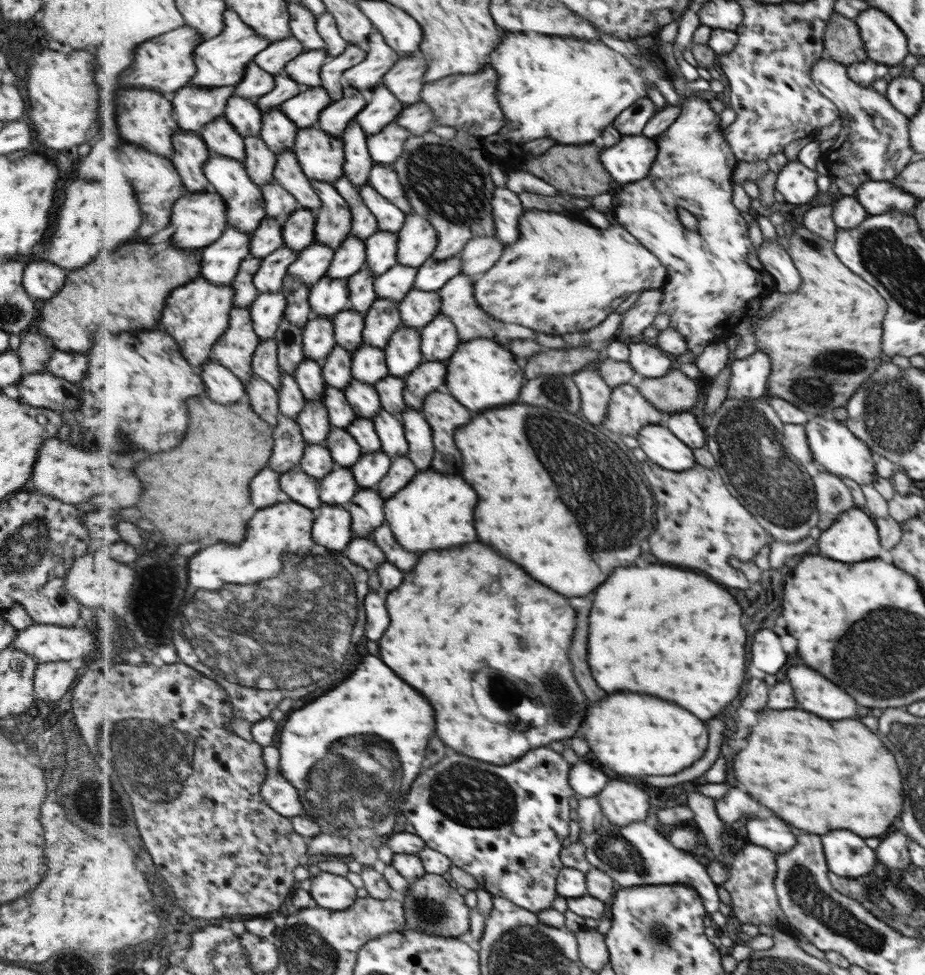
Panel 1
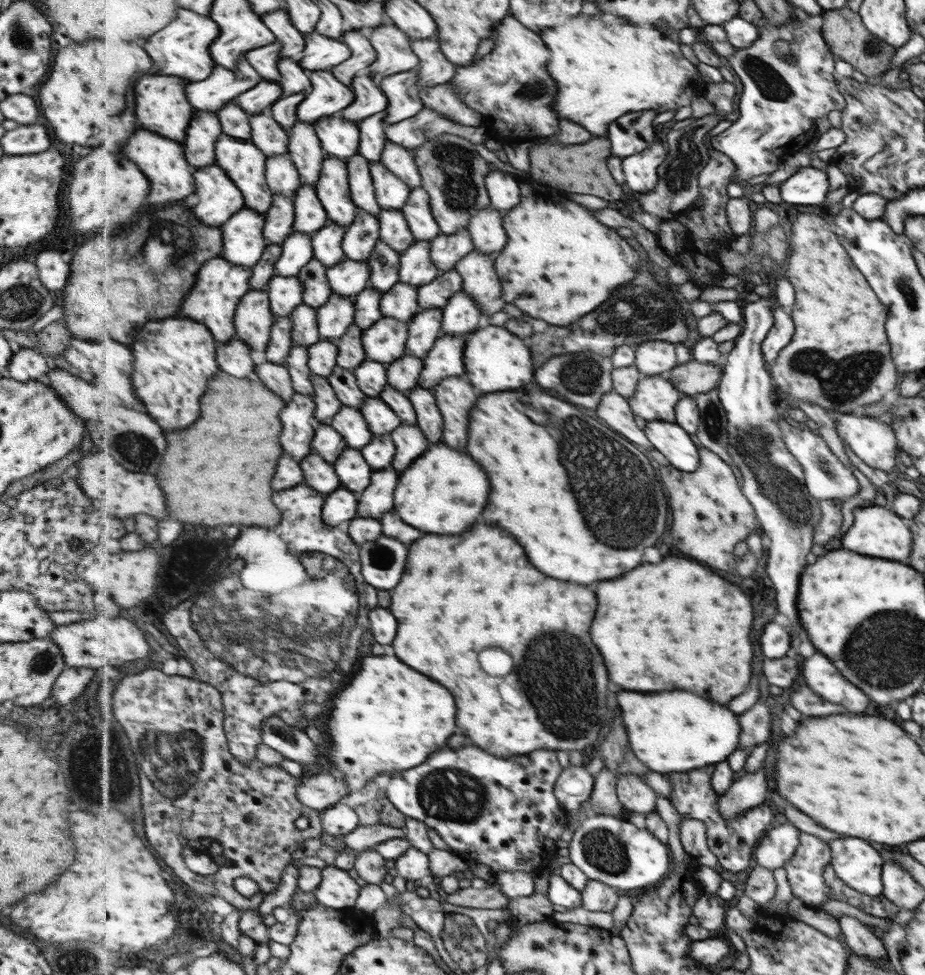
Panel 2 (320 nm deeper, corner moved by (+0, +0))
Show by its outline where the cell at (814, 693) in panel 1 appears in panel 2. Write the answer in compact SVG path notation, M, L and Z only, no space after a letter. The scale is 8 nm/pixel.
M813 654L811 657L804 658L800 670L805 684L815 694L821 694L823 700L841 704L851 712L865 710L867 696L851 682L847 682L823 654Z

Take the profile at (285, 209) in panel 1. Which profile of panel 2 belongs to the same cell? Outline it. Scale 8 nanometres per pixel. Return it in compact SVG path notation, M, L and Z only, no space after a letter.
M289 154L271 156L268 158L267 164L266 175L272 191L275 194L294 197L303 184L298 166L293 163Z

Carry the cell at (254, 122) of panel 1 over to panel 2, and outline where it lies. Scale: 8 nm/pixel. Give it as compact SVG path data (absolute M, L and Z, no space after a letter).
M263 80L255 88L237 97L235 102L251 117L263 113L283 98L283 85Z

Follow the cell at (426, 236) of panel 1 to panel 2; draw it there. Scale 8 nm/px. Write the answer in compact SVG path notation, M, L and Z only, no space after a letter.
M425 187L412 189L411 196L401 211L417 241L432 241L442 235L432 211L430 194Z

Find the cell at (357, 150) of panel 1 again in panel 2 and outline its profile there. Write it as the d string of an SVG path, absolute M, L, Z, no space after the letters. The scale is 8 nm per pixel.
M387 111L375 114L358 123L361 131L361 147L359 154L365 156L370 163L381 161L387 145L386 122Z

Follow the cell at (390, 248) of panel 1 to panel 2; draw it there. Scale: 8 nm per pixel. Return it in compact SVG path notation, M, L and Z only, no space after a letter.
M382 209L378 217L381 224L380 240L389 243L401 254L417 241L401 210Z

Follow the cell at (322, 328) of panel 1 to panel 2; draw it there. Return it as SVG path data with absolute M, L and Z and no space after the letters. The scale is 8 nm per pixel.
M333 293L325 306L317 309L318 325L323 340L338 344L356 322L354 298Z

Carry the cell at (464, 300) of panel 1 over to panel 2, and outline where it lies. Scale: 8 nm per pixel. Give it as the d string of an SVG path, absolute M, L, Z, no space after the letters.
M475 249L456 264L456 269L464 280L462 290L472 294L473 298L480 304L484 321L492 314L503 311L506 303L504 284L501 282L500 275L497 274L496 257L497 255L494 253L483 254Z

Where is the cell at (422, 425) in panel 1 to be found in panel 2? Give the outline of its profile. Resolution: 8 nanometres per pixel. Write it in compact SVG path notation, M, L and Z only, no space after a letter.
M417 386L410 390L408 397L414 404L418 414L418 425L424 430L425 436L431 442L441 442L445 421L434 390Z

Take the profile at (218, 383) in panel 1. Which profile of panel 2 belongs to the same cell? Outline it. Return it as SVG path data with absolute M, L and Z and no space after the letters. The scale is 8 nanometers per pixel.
M233 338L217 347L217 360L221 370L235 378L249 378L255 375L256 365L251 356L252 348L244 340Z

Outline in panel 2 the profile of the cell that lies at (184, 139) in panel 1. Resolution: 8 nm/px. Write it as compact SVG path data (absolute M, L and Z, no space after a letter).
M196 111L189 127L183 141L187 162L197 170L215 165L217 141L224 134L218 114Z

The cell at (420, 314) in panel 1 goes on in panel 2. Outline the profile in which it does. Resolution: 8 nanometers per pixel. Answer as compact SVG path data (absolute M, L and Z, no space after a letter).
M455 268L441 272L435 281L418 287L418 301L424 309L443 309L449 299L462 290L464 285L461 273Z

